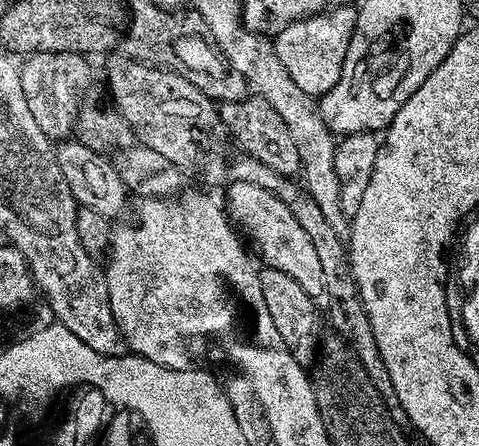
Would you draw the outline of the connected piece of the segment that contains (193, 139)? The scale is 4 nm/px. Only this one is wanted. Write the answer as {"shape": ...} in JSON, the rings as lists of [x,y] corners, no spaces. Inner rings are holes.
{"shape":[[[118,55],[109,61],[108,83],[110,85],[110,91],[112,93],[112,97],[110,97],[111,102],[113,103],[114,106],[116,106],[116,109],[119,111],[121,115],[123,115],[123,118],[126,119],[128,125],[131,127],[132,136],[135,139],[135,142],[139,145],[144,145],[146,147],[149,147],[150,150],[152,151],[161,153],[161,155],[165,156],[165,158],[170,161],[170,163],[178,167],[180,173],[183,174],[183,176],[186,179],[189,179],[189,180],[196,179],[198,181],[196,183],[200,184],[201,186],[206,185],[204,186],[205,188],[211,189],[210,187],[218,187],[218,189],[225,189],[236,182],[249,183],[250,186],[267,189],[271,193],[274,193],[275,196],[279,198],[280,201],[286,203],[286,205],[289,207],[291,211],[291,214],[294,215],[296,219],[298,219],[298,223],[300,223],[302,226],[302,229],[306,231],[306,235],[310,236],[310,241],[314,246],[314,251],[317,252],[318,260],[321,262],[322,279],[323,279],[323,287],[324,287],[324,291],[322,295],[324,300],[326,299],[326,305],[328,307],[328,317],[326,313],[327,322],[329,319],[333,327],[332,331],[337,336],[343,338],[343,340],[347,343],[348,348],[351,350],[352,355],[356,357],[358,361],[362,364],[362,369],[365,371],[367,378],[370,379],[370,383],[373,384],[374,389],[378,391],[379,397],[383,399],[385,409],[387,410],[391,418],[394,419],[396,425],[399,426],[401,429],[405,428],[408,425],[408,416],[406,415],[405,409],[402,407],[402,405],[398,403],[398,395],[395,394],[394,385],[390,380],[390,373],[386,371],[385,364],[382,363],[381,353],[378,351],[378,347],[377,347],[377,340],[374,339],[373,329],[370,327],[370,323],[369,323],[369,317],[366,315],[365,307],[361,303],[360,291],[351,273],[351,261],[348,260],[347,246],[345,245],[345,242],[343,241],[341,234],[336,233],[334,229],[330,227],[330,223],[326,221],[325,215],[323,215],[322,211],[319,210],[318,203],[314,201],[313,197],[309,195],[307,189],[305,189],[297,180],[294,180],[291,176],[288,176],[287,174],[282,174],[280,172],[274,171],[272,167],[267,167],[266,163],[262,163],[261,160],[255,160],[252,156],[250,156],[248,152],[246,152],[244,149],[241,149],[240,146],[237,145],[237,143],[229,135],[228,128],[225,125],[225,121],[221,119],[221,115],[219,113],[219,108],[217,107],[217,104],[214,101],[210,100],[209,97],[205,95],[204,92],[198,89],[198,87],[190,83],[188,79],[186,79],[180,73],[177,73],[175,70],[165,69],[161,66],[152,66],[152,65],[149,65],[148,62],[143,62],[130,55],[127,55],[127,56],[128,57]]]}

